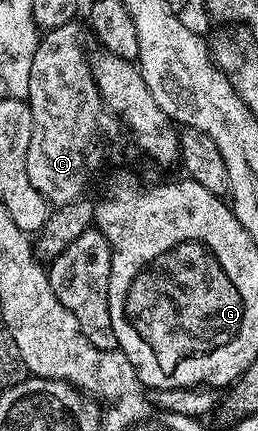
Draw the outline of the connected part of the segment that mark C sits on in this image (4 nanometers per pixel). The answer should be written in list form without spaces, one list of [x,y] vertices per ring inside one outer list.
[[[73,21],[45,30],[39,36],[30,68],[27,100],[32,110],[32,132],[30,149],[26,149],[26,175],[34,189],[52,205],[81,198],[88,182],[126,139],[125,128],[105,107],[96,87],[89,52],[84,52],[85,28],[78,24]]]

